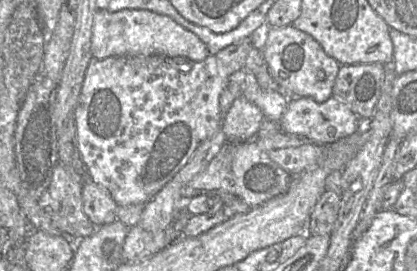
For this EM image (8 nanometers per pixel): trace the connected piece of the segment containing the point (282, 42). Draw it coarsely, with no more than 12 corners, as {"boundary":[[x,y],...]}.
{"boundary":[[292,25],[253,39],[289,100],[332,96],[341,65]]}

